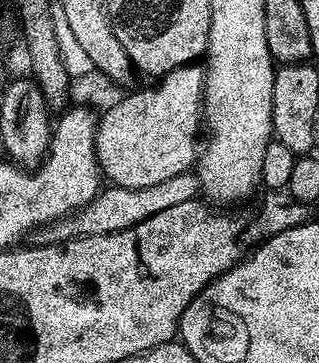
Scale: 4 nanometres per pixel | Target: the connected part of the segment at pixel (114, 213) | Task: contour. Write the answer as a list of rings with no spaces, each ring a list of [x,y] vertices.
[[[194,172],[171,176],[169,180],[160,180],[160,184],[152,184],[148,188],[135,190],[110,184],[82,210],[78,210],[68,218],[59,218],[57,222],[51,222],[41,231],[41,241],[46,244],[66,242],[69,238],[81,238],[83,234],[96,236],[127,230],[156,216],[156,212],[164,212],[164,208],[176,208],[176,204],[184,204],[184,200],[199,197],[201,190],[202,182]]]

